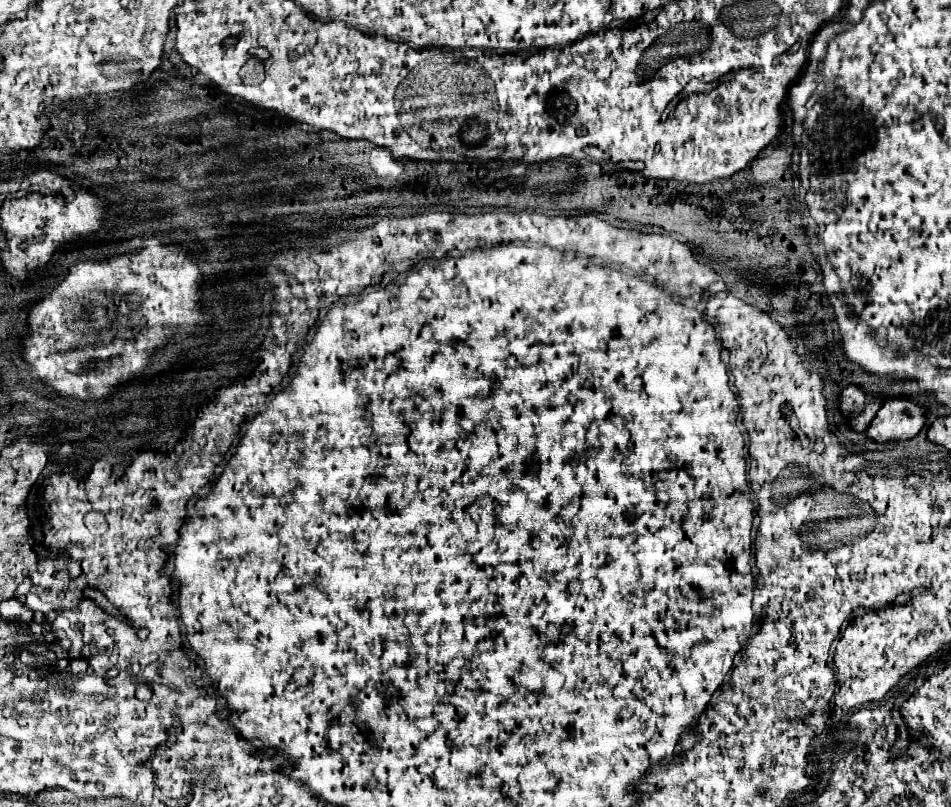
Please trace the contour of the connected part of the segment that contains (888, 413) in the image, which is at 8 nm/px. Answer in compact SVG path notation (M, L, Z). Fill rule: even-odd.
M907 397L887 399L865 435L883 443L893 439L911 439L923 429L927 413L927 407L917 405Z

